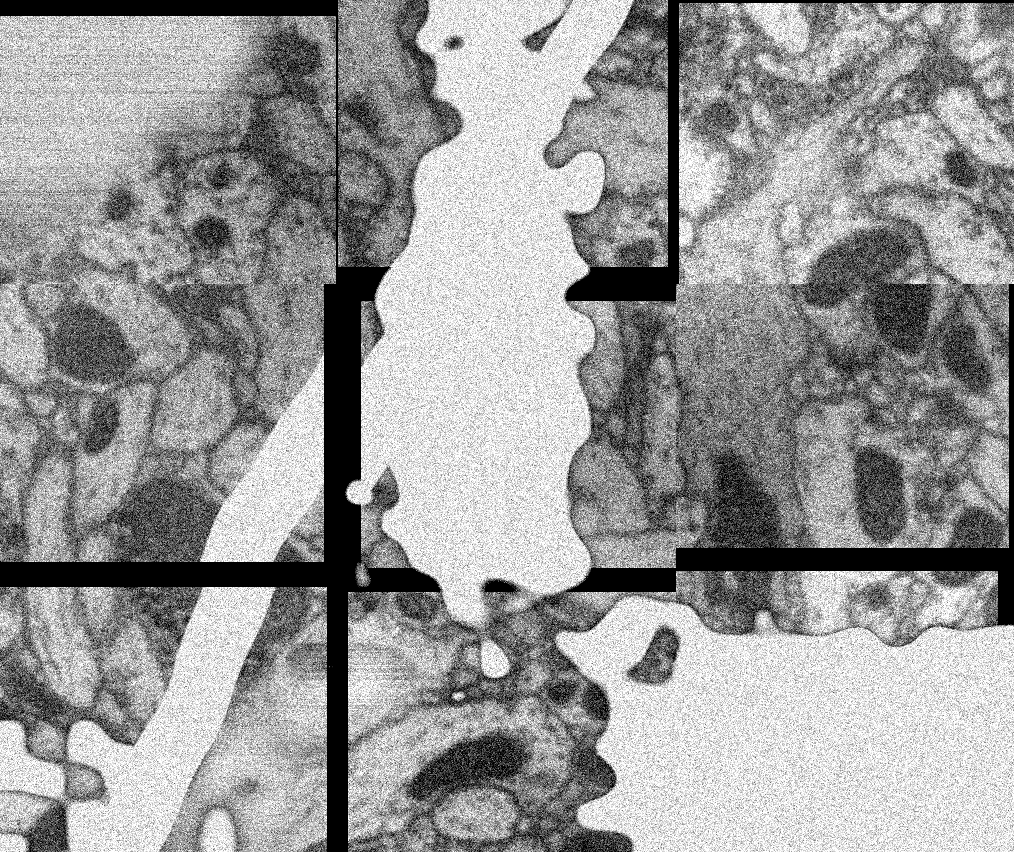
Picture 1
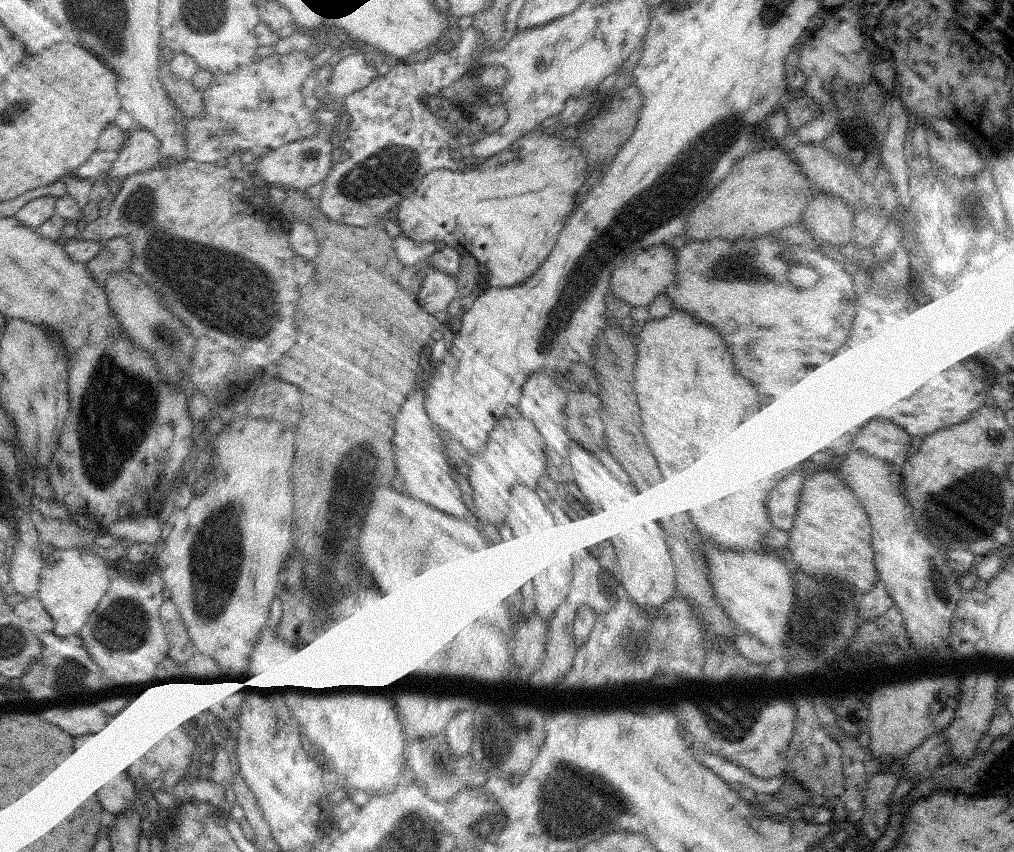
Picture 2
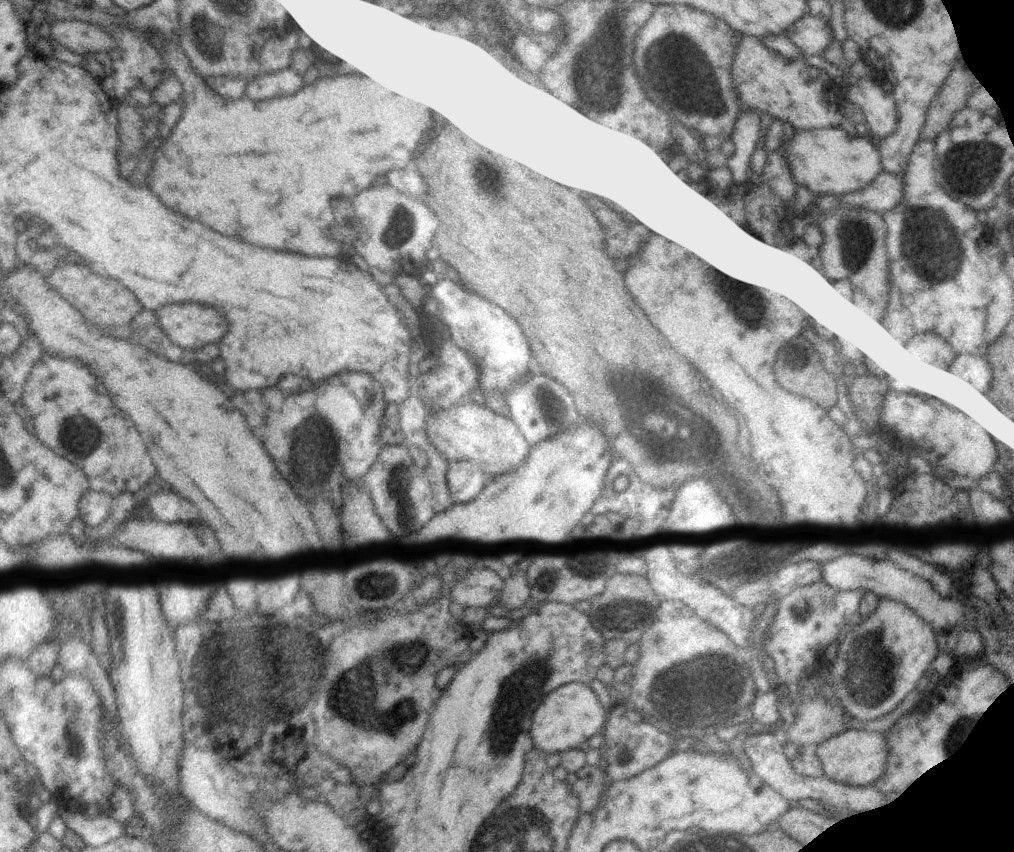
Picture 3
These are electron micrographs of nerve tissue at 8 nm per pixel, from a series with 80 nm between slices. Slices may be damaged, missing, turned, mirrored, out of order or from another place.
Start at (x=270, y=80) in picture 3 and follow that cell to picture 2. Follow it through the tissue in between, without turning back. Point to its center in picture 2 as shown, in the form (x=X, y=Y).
(x=549, y=68)

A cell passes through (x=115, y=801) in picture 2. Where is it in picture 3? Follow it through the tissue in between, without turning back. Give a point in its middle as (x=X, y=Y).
(x=972, y=373)

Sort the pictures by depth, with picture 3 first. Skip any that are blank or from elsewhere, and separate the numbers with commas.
3, 1, 2

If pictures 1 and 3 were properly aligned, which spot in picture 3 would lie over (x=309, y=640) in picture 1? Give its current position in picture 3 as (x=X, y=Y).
(x=336, y=671)

